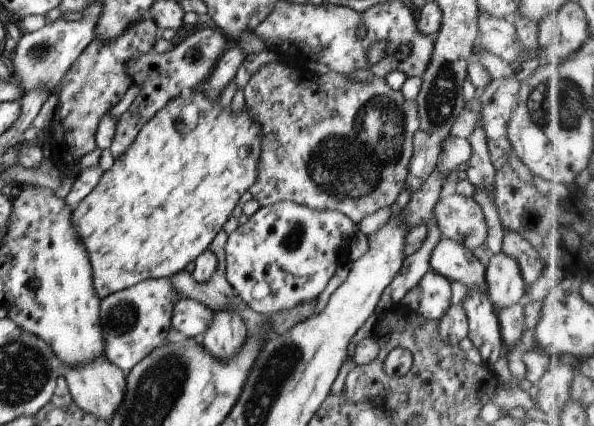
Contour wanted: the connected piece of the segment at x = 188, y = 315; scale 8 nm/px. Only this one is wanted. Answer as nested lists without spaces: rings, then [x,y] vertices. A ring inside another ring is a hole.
[[[186,298],[178,299],[171,311],[171,327],[177,333],[183,333],[188,338],[201,341],[203,333],[207,331],[213,310],[198,301]]]

